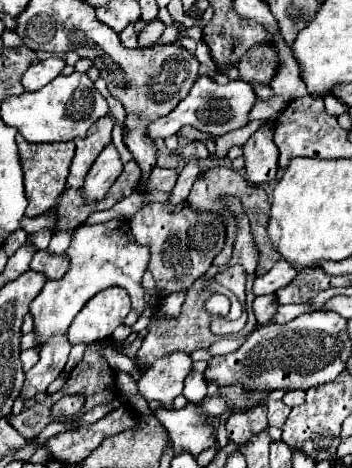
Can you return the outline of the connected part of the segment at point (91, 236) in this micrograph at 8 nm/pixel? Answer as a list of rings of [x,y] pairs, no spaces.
[[[108,220],[104,224],[82,224],[74,230],[74,238],[66,250],[70,268],[64,278],[60,280],[48,280],[42,288],[42,292],[32,300],[30,314],[34,316],[38,334],[38,340],[50,338],[50,334],[66,334],[68,326],[76,318],[76,314],[82,310],[82,306],[98,294],[106,286],[122,286],[128,290],[131,298],[131,307],[142,316],[146,302],[144,302],[144,288],[142,288],[142,274],[148,268],[150,250],[146,246],[140,246],[132,230],[128,228],[128,220]]]

